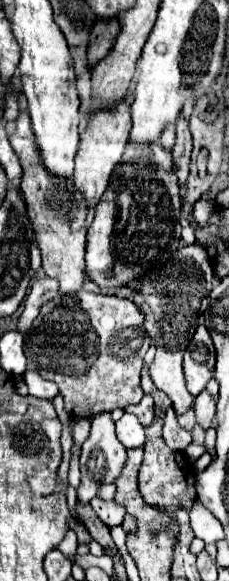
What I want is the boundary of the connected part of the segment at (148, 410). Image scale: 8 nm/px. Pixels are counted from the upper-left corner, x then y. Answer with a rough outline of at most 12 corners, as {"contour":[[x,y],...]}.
{"contour":[[145,396],[139,404],[127,406],[127,412],[139,414],[143,426],[155,417],[151,396]]}

